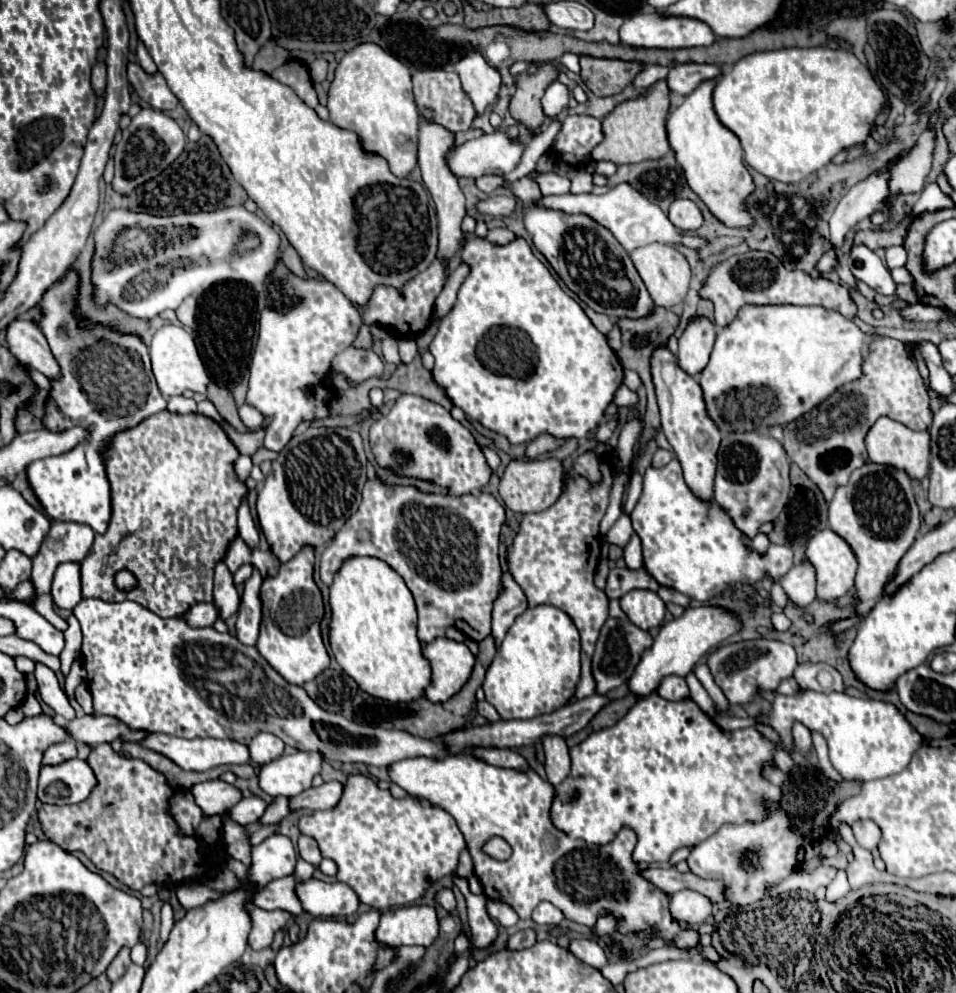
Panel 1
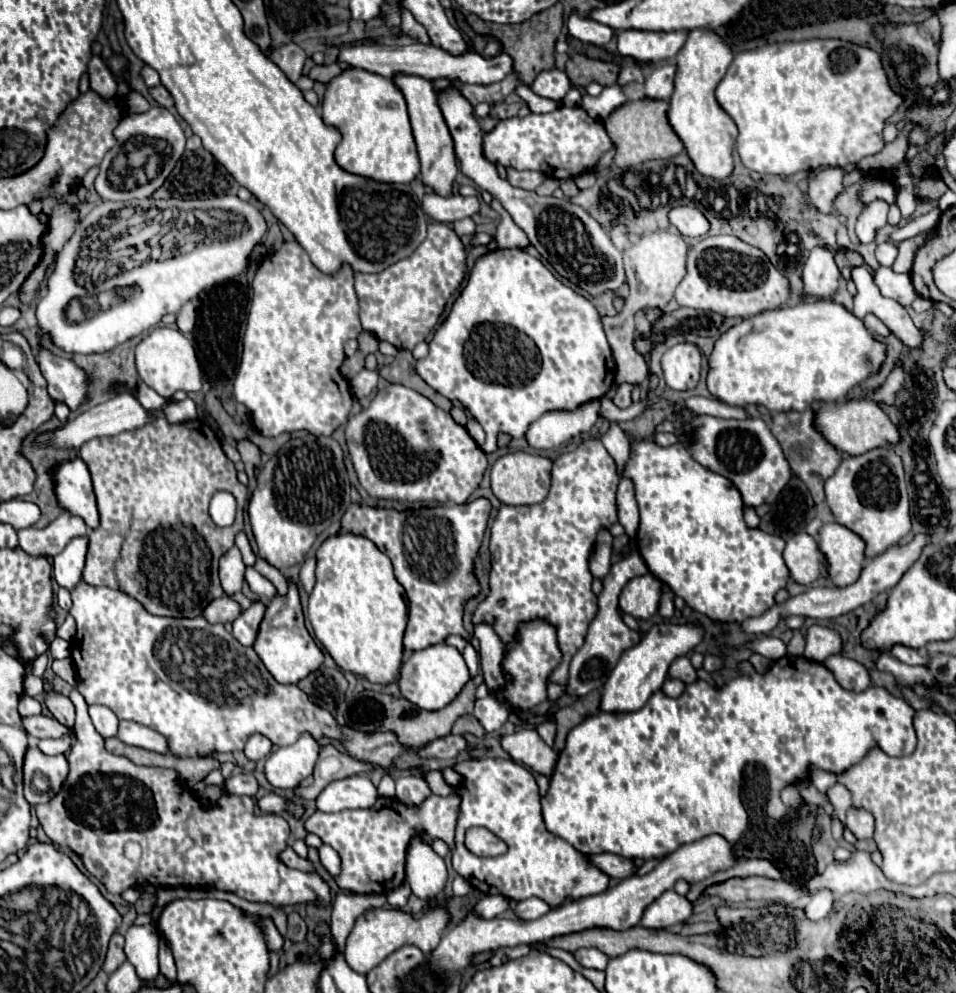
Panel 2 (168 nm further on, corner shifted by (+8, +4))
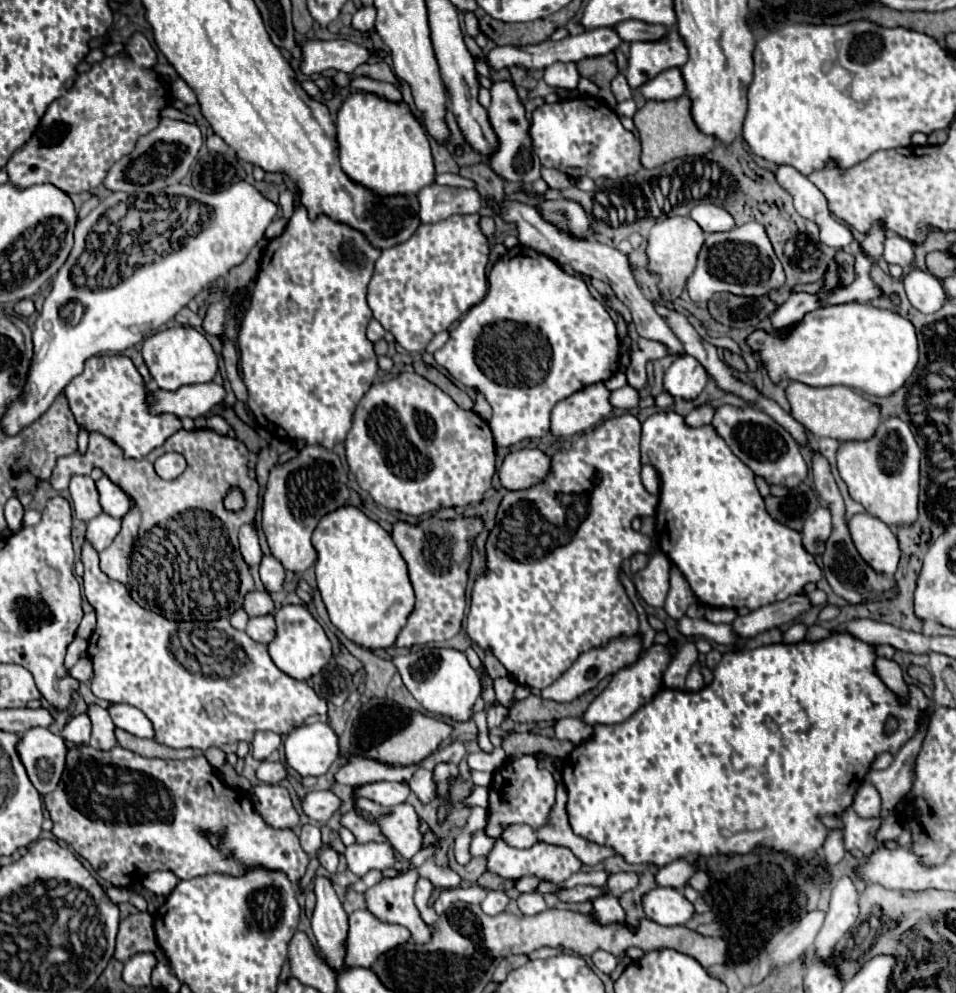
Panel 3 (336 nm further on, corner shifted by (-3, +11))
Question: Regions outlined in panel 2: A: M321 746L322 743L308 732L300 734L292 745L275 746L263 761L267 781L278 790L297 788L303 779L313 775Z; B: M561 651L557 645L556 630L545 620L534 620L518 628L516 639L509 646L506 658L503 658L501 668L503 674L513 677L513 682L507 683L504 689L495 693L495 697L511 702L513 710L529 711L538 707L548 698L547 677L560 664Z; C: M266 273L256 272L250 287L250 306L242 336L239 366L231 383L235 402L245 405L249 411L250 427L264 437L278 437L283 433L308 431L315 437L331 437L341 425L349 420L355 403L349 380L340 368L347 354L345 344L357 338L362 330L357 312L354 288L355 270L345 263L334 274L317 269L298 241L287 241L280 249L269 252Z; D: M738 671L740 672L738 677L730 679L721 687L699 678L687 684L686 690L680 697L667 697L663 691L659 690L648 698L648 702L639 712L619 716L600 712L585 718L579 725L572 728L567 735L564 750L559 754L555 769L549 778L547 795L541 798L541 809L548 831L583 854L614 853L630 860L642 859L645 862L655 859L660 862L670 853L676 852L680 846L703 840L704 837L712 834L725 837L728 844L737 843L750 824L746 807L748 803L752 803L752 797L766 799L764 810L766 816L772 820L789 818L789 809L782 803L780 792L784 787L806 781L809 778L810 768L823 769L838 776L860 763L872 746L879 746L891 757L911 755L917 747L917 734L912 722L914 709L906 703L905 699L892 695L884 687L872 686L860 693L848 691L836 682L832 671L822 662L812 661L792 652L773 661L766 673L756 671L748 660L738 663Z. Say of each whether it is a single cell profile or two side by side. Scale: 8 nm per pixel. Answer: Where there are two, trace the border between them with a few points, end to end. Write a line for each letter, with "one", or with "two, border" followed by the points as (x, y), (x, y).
A: one
B: one
C: one
D: one

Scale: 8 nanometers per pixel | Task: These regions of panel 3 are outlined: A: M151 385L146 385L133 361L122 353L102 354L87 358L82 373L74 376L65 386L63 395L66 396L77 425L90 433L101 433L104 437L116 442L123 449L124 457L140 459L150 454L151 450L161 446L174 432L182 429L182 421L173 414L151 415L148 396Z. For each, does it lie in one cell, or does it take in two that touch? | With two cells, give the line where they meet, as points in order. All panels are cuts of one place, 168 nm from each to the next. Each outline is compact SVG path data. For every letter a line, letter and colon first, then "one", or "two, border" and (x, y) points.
A: one

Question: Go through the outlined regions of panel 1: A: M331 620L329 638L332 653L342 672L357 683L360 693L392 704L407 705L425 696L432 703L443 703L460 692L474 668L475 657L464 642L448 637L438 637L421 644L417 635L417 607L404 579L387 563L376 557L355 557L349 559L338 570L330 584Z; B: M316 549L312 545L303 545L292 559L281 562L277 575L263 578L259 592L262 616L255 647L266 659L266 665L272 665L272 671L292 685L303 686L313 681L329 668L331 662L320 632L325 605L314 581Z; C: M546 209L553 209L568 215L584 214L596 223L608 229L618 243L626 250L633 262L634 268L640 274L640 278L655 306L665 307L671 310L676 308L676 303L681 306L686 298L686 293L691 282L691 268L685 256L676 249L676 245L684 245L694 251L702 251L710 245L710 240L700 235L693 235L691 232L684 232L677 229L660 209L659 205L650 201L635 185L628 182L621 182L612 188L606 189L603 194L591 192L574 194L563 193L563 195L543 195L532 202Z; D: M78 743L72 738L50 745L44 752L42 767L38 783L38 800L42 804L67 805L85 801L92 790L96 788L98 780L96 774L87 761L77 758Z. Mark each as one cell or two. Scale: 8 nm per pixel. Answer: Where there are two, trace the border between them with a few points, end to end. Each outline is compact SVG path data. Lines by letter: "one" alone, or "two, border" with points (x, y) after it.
A: two, border (423, 644), (423, 656), (430, 666), (430, 680), (424, 689), (424, 695)
B: one
C: two, border (675, 248), (660, 242), (649, 242), (637, 246), (629, 254)
D: two, border (76, 758), (68, 758), (58, 764), (42, 766)

